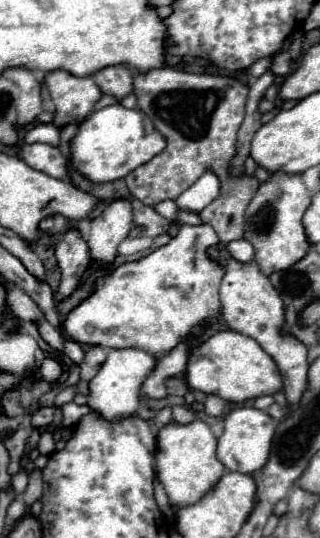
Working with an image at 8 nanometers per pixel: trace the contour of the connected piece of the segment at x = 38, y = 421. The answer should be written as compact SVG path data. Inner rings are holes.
M40 408L32 416L32 426L36 428L48 428L52 424L52 408Z

